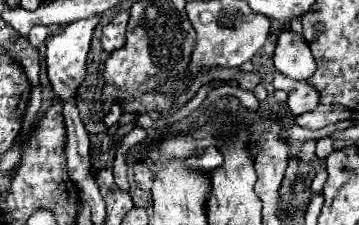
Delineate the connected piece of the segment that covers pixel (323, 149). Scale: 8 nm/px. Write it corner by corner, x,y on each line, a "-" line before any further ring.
330,137
319,139
316,144
316,155
319,159
325,159
335,149
333,148
333,140

